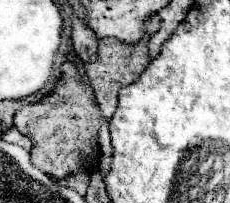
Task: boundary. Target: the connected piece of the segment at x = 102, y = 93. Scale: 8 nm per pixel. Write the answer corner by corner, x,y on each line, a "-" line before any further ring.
149,16
149,20
145,22
145,34
143,34
143,40
139,40
137,44
127,44
127,42
121,42
121,40
115,40
115,38
107,38
107,40
99,40
99,52
97,52
97,60
95,62
87,62
85,64
85,74
89,76
91,80
91,86
95,90
95,98
97,98
97,104
101,108
101,116
103,120
110,120
117,108
117,92
135,82
139,78
139,74
147,68
149,64
149,54
147,54
147,42
149,38
159,30
159,16

